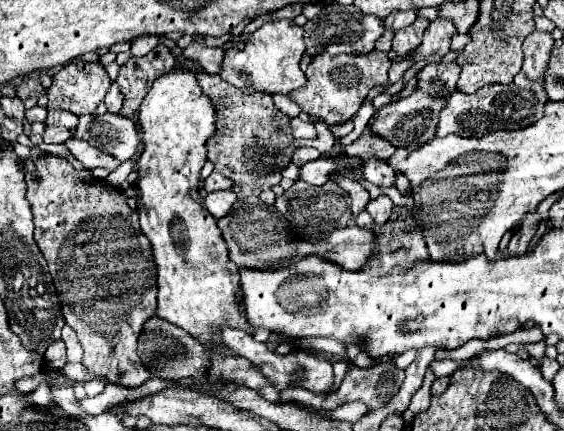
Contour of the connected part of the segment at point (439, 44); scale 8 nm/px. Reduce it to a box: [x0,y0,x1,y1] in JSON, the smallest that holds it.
[409,18,457,62]

